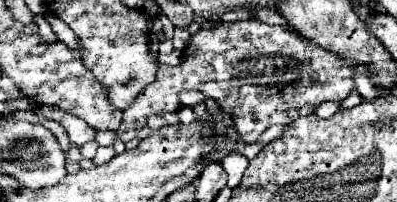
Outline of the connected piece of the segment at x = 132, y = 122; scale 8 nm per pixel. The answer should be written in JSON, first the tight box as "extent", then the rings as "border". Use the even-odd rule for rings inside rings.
{"extent":[117,20,353,144],"border":[[[259,20],[223,22],[213,30],[201,30],[193,34],[189,46],[185,48],[183,62],[177,66],[159,64],[157,80],[149,84],[123,112],[117,138],[125,144],[133,140],[147,124],[147,116],[151,112],[177,112],[181,106],[181,90],[203,92],[205,96],[213,98],[221,110],[231,112],[243,142],[255,142],[271,124],[289,124],[291,120],[297,120],[305,114],[313,114],[321,102],[343,102],[353,90],[353,70],[335,54],[315,46],[313,58],[311,54],[307,58],[311,62],[307,72],[313,72],[301,76],[303,72],[295,66],[295,60],[299,58],[295,58],[293,46],[289,46],[287,54],[279,54],[277,44],[287,44],[287,40],[297,40],[297,34],[285,26],[269,26]],[[193,74],[197,74],[197,80]]]}

